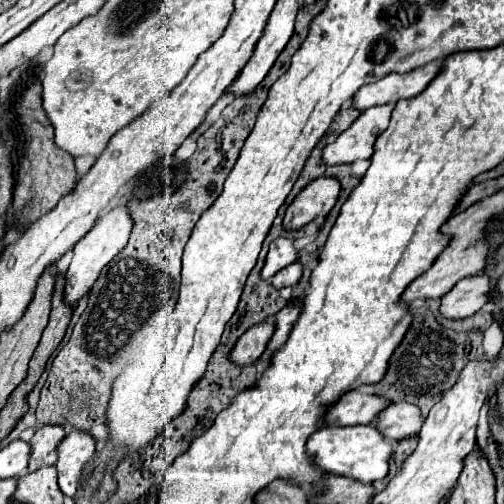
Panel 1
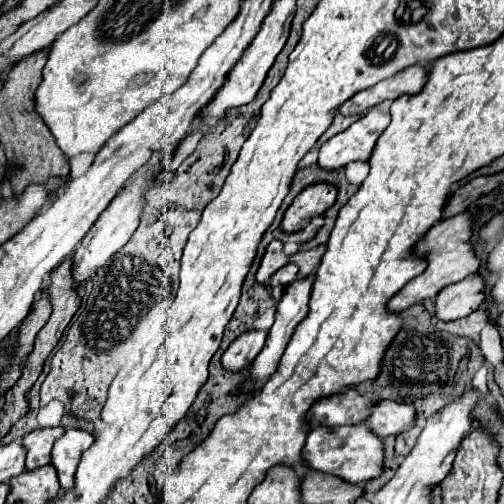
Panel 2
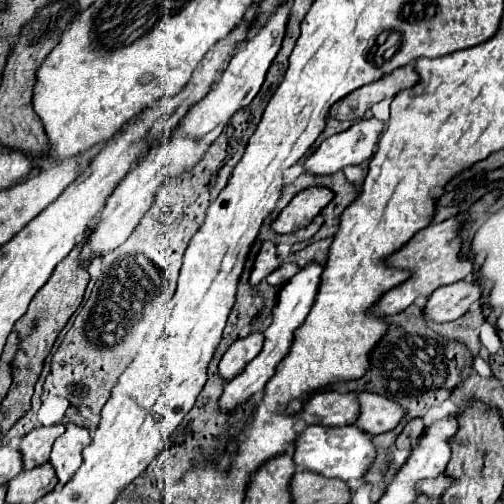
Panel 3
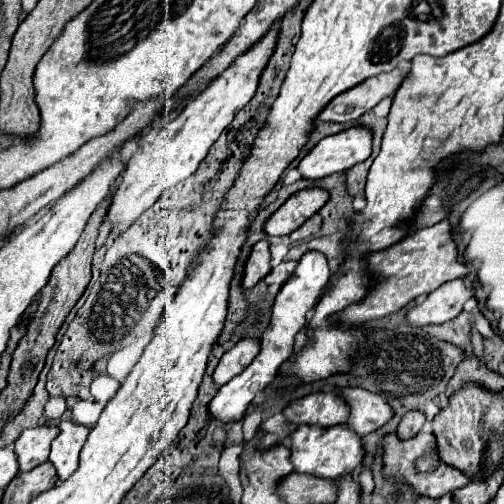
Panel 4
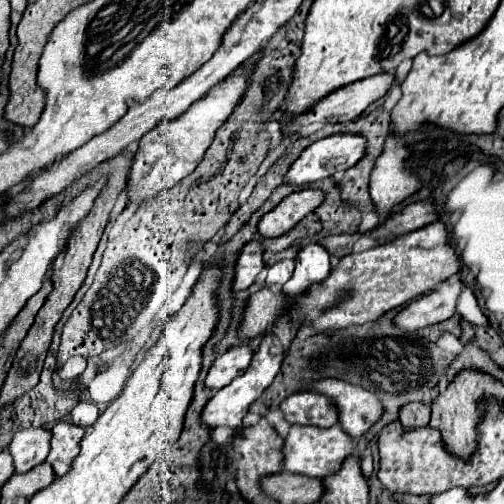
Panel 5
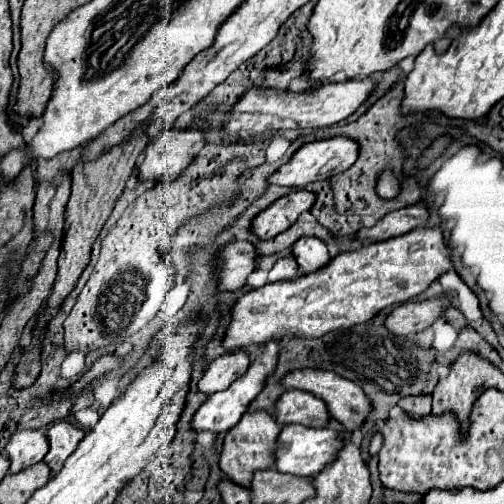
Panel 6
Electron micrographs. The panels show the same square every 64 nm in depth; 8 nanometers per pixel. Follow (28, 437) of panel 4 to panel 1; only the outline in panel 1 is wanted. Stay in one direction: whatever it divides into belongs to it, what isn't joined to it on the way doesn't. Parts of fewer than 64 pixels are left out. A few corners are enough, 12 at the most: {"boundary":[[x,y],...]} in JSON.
{"boundary":[[64,426],[38,428],[30,440],[28,470],[52,466],[56,448],[66,436]]}

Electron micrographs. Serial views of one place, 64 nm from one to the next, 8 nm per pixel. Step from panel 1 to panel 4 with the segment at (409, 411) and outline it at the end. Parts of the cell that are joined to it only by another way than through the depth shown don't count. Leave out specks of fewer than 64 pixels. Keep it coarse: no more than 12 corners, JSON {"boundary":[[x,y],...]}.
{"boundary":[[346,388],[348,428],[376,432],[394,416],[380,394]]}

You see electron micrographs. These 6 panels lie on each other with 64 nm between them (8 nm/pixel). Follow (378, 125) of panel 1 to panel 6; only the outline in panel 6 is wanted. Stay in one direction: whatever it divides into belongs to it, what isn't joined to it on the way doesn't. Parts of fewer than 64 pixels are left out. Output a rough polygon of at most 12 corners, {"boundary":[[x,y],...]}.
{"boundary":[[352,138],[304,144],[270,184],[304,188],[348,170]]}

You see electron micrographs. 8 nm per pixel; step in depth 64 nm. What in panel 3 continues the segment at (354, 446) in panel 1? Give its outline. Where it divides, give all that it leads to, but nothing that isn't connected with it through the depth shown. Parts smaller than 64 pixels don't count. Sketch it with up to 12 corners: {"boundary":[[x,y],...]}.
{"boundary":[[354,424],[308,426],[294,462],[346,482],[374,464],[372,438]]}

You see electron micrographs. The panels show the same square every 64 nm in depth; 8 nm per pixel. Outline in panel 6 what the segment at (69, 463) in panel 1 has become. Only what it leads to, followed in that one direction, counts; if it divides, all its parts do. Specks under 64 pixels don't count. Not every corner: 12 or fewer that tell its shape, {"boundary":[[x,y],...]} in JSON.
{"boundary":[[68,422],[46,430],[50,452],[44,462],[58,474],[78,448],[84,430]]}

